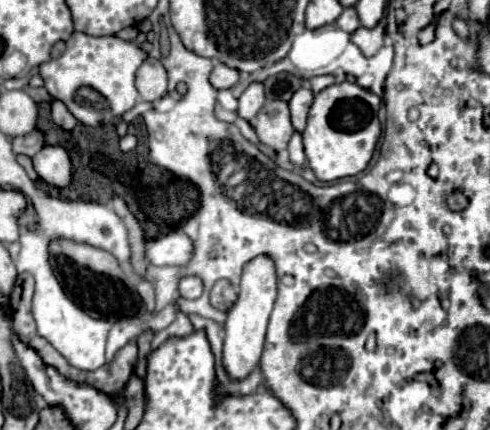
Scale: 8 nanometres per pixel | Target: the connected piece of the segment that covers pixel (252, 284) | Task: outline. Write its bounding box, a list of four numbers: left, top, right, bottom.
[223,257,277,381]

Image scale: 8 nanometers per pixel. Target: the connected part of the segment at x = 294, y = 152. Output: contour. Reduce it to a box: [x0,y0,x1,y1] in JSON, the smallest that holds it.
[289,133,305,165]

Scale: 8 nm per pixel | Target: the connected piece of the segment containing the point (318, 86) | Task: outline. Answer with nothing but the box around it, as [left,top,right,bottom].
[309,75,335,93]

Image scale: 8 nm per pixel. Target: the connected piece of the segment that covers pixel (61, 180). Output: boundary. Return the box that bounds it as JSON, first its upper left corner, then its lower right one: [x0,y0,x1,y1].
[33,147,71,189]

